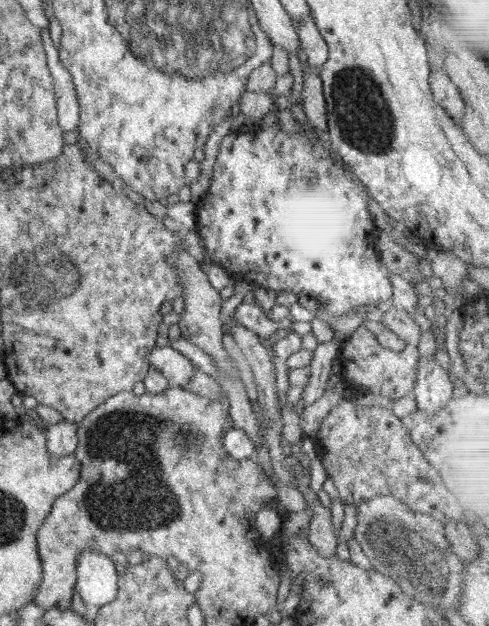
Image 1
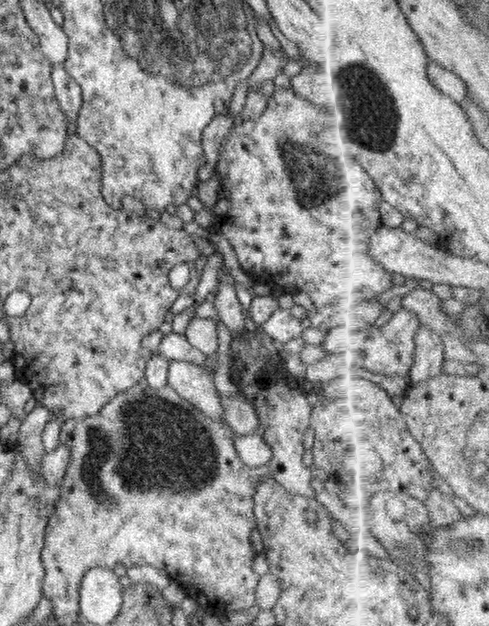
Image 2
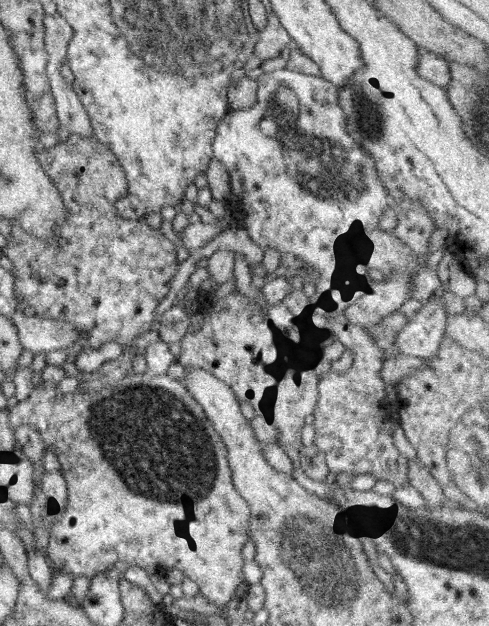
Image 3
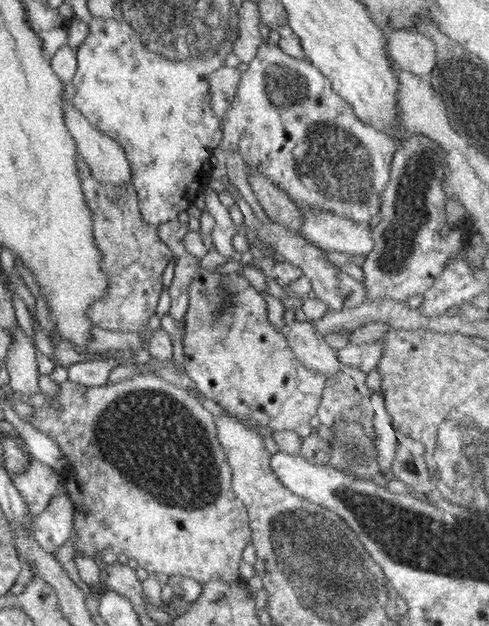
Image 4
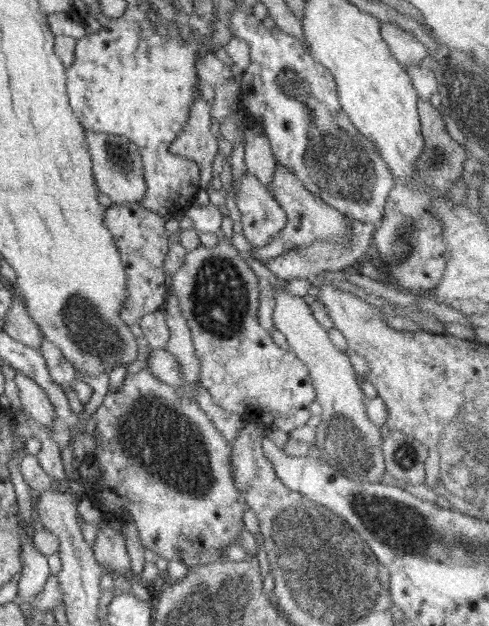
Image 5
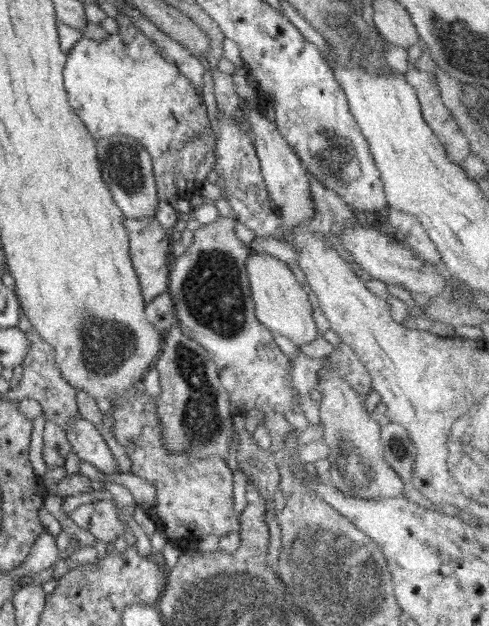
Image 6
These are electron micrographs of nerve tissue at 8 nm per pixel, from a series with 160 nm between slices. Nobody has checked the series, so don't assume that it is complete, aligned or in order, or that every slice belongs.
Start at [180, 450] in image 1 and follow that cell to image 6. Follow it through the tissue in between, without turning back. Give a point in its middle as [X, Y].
[195, 498]

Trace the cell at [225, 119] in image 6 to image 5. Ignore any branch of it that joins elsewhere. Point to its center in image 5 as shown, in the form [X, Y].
[263, 218]

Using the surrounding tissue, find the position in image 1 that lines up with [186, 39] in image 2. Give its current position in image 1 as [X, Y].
[186, 34]

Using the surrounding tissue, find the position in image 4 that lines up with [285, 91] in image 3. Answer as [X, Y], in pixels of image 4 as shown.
[282, 86]

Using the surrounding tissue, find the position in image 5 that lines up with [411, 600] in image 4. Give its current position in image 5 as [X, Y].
[408, 595]

